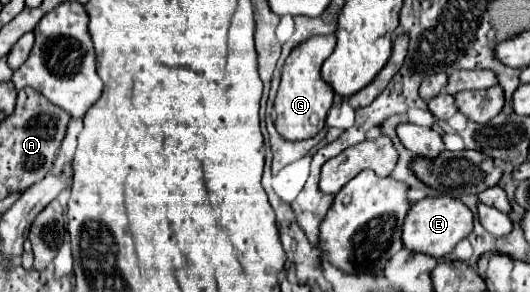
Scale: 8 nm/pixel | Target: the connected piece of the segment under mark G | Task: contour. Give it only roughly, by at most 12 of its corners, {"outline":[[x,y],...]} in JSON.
{"outline":[[334,33],[294,47],[274,109],[288,141],[324,127],[334,93],[320,67]]}

